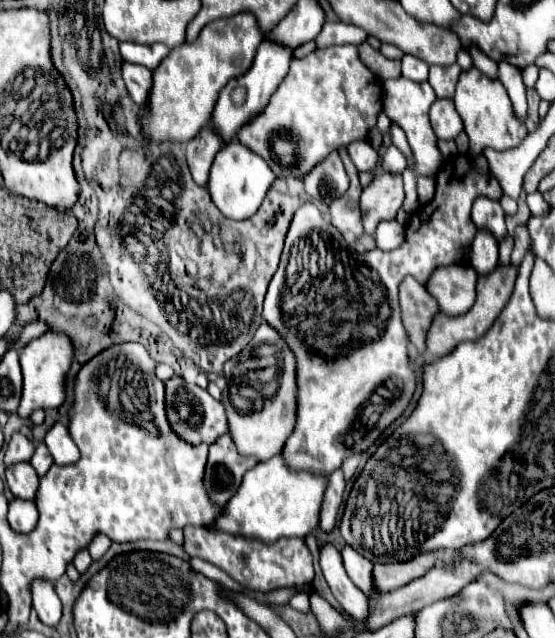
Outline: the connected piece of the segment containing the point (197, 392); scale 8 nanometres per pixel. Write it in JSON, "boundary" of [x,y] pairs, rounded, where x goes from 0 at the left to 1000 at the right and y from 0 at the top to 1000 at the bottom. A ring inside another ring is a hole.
{"boundary":[[[308,592],[297,599],[297,639],[301,639],[301,658],[308,665],[308,674],[323,680],[326,690],[337,690],[341,696],[384,696],[398,680],[413,677],[409,671],[409,649],[398,630],[380,624],[380,618],[351,602],[341,602],[330,592]]]}

